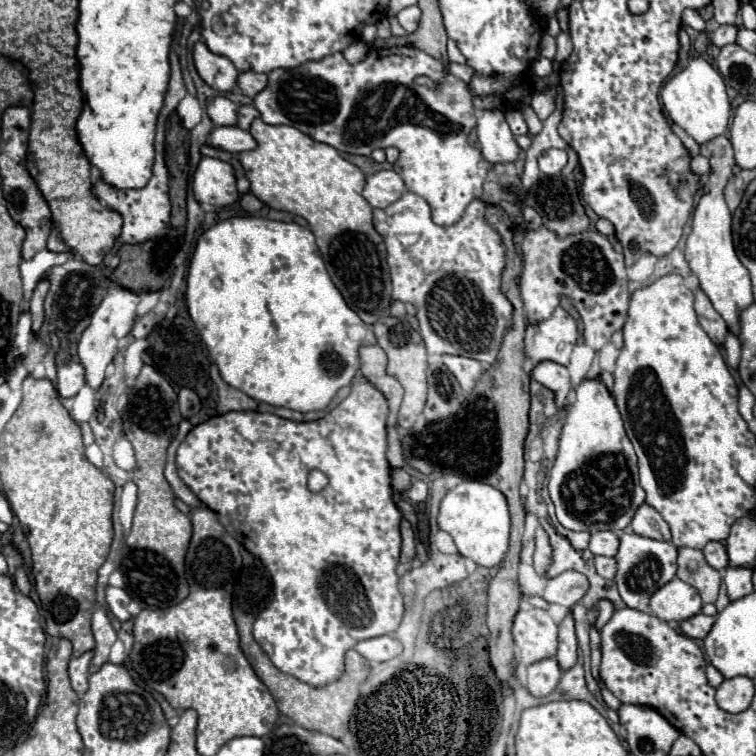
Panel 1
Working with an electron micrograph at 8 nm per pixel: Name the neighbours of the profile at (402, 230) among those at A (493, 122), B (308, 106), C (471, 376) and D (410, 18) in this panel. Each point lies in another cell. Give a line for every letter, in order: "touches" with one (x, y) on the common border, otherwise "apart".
A: apart
B: touches (430, 209)
C: touches (464, 355)
D: apart

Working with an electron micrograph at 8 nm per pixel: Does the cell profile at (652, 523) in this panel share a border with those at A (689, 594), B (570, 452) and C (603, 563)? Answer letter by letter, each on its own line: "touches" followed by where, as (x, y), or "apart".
A: apart
B: touches (633, 514)
C: apart

